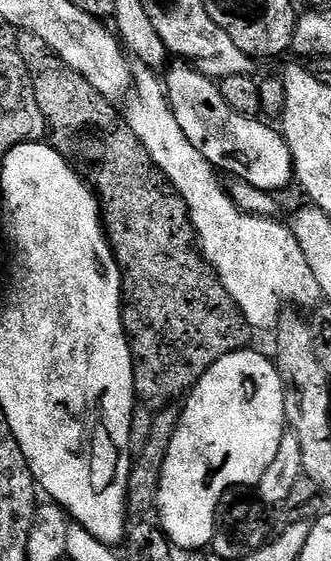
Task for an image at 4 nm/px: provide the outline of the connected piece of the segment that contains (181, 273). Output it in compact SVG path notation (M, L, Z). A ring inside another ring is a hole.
M24 32L18 33L17 47L19 48L19 56L23 56L23 64L27 64L27 72L31 76L31 84L35 92L35 100L45 117L48 141L67 159L70 166L81 175L89 189L97 196L97 204L101 208L101 224L105 227L105 236L109 240L109 247L113 249L117 267L121 269L119 283L121 322L125 325L125 333L129 339L129 350L133 353L133 393L136 401L138 403L146 402L147 405L153 406L152 408L164 408L176 403L178 401L176 398L179 397L178 399L180 399L220 358L236 350L246 349L250 345L250 324L243 316L240 308L233 303L232 296L221 287L216 273L211 269L209 263L205 261L199 249L197 232L194 230L193 222L189 218L189 209L185 207L185 201L181 199L181 195L177 193L176 188L169 183L165 173L153 163L152 156L147 152L145 145L135 136L135 132L129 126L128 121L122 115L121 118L117 115L117 110L113 107L116 105L110 99L104 98L95 88L91 88L89 81L79 72L72 70L63 59L57 57L45 41L39 40L39 36Z

